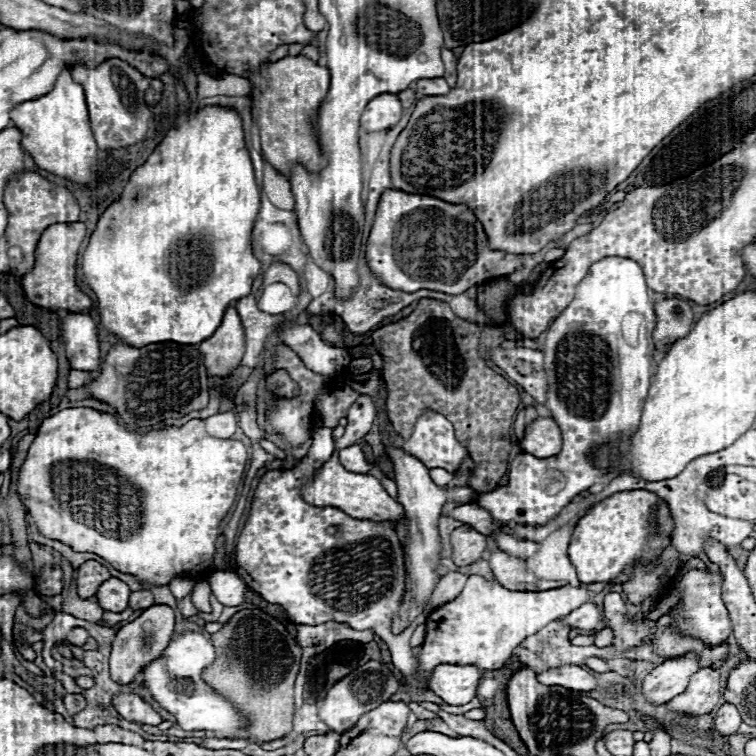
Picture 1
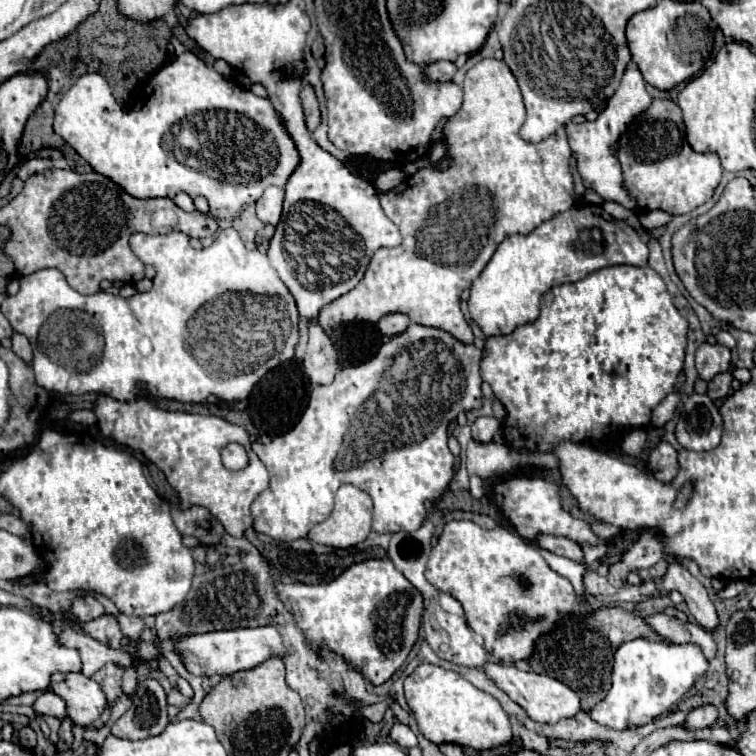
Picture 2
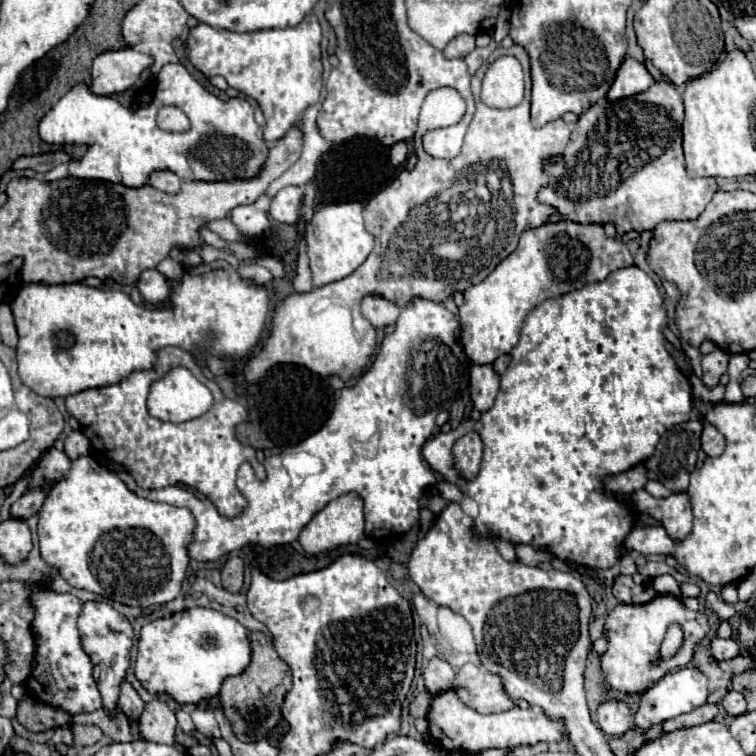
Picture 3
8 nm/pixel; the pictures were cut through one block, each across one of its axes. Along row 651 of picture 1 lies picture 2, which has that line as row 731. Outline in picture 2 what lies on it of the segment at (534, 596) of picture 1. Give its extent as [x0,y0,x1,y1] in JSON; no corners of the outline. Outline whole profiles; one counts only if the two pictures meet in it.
[404,664,512,750]

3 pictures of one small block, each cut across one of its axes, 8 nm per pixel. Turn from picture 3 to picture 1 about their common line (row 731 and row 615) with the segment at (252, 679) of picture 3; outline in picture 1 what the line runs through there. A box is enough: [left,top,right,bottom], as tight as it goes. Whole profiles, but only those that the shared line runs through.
[202,608,302,744]

